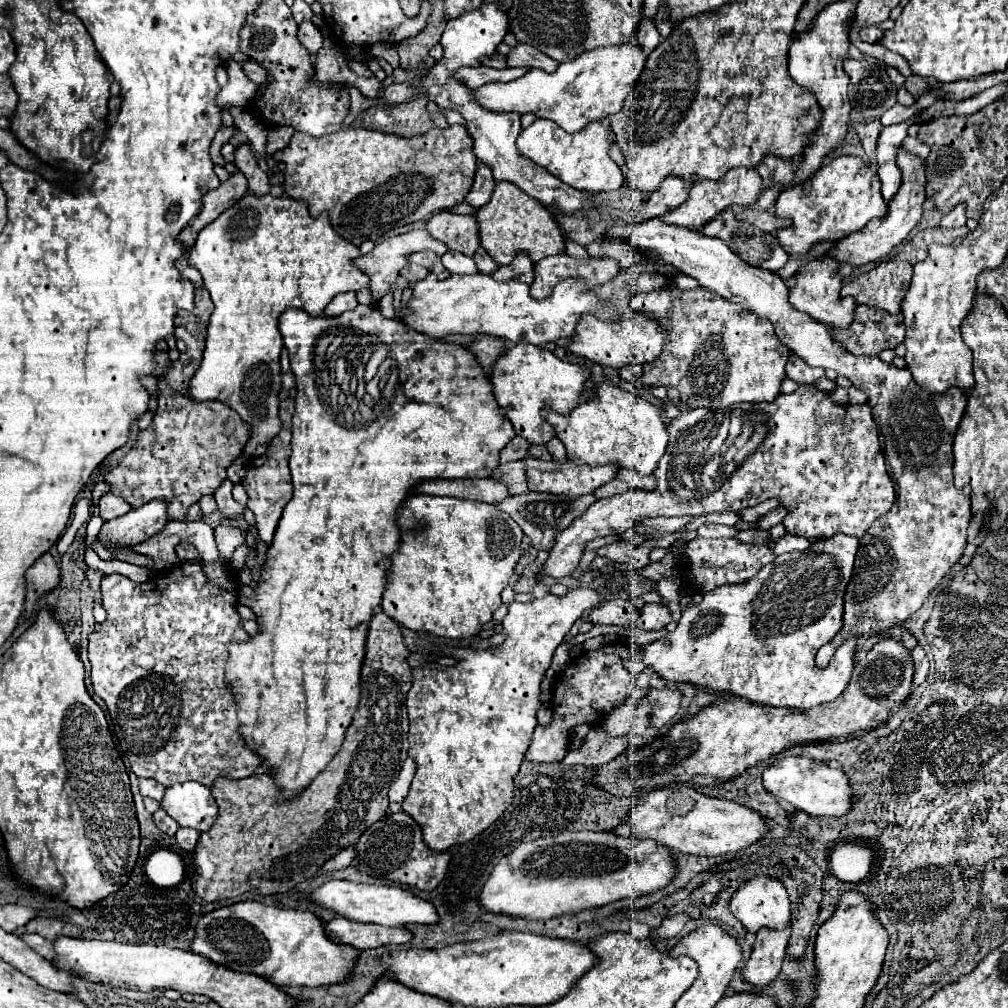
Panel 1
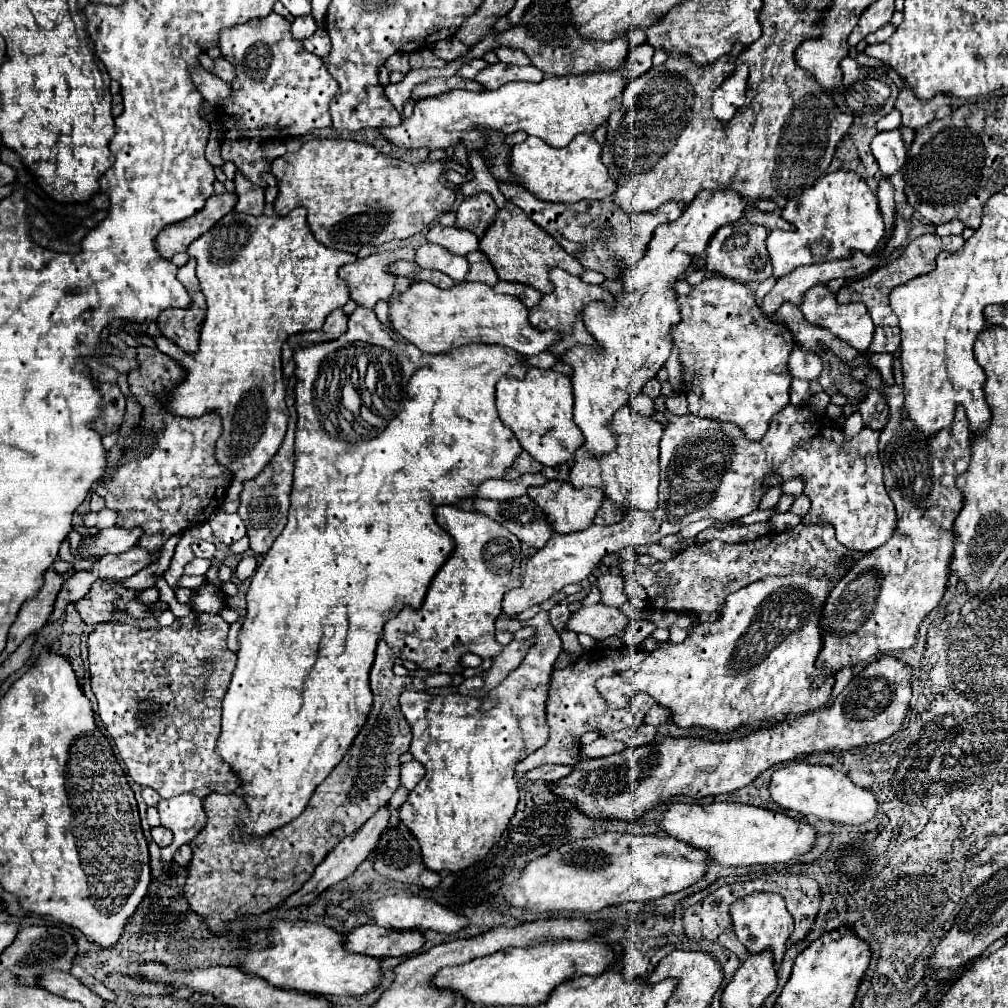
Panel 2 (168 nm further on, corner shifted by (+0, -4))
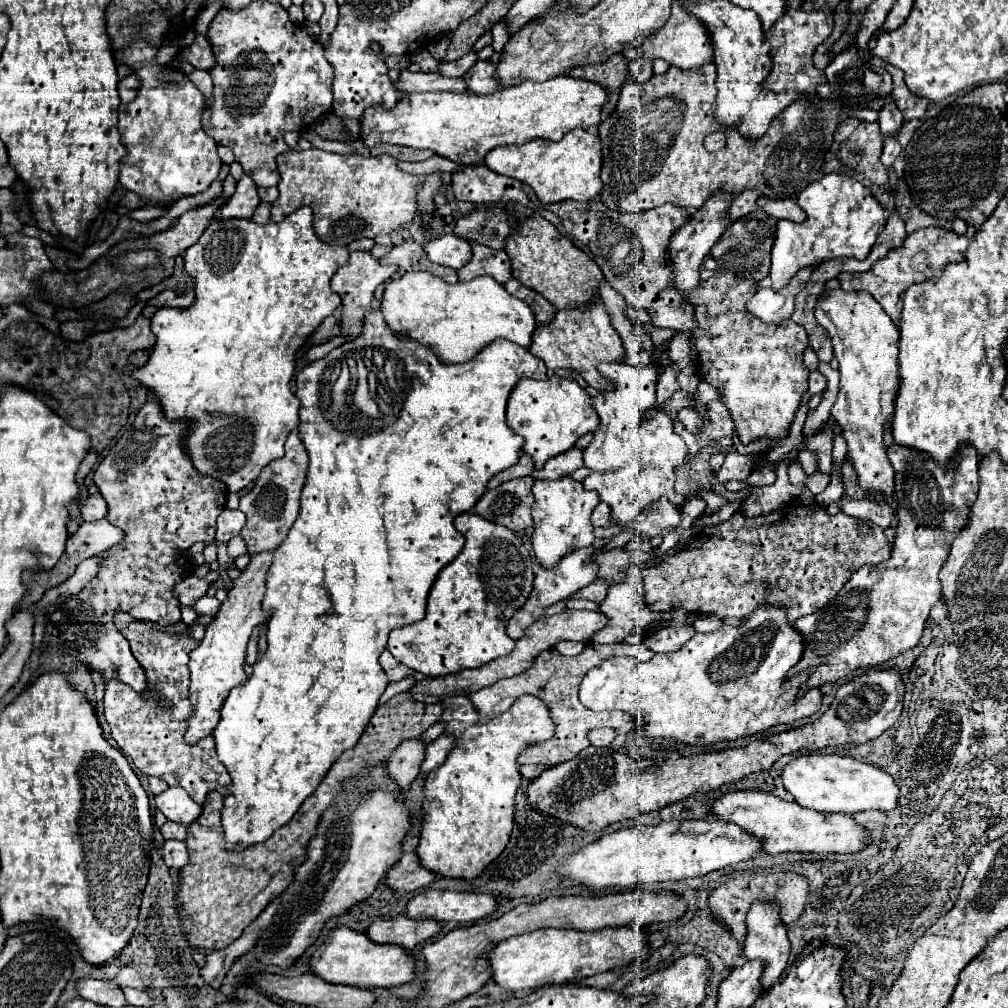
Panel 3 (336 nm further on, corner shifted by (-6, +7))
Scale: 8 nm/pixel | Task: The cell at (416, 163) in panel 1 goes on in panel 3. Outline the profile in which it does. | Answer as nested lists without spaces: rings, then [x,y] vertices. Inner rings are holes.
[[[313,147],[279,155],[277,167],[281,181],[277,185],[279,197],[271,205],[271,221],[279,223],[289,213],[307,205],[313,209],[313,229],[327,245],[345,247],[355,239],[393,233],[401,225],[411,223],[417,213],[417,193],[423,177],[399,171],[397,159],[391,155],[337,155]]]

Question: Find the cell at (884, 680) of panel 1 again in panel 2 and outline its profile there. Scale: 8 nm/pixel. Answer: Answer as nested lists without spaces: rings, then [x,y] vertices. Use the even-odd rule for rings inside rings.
[[[881,656],[875,662],[867,664],[859,674],[851,678],[851,682],[845,686],[845,690],[835,698],[833,706],[819,708],[807,716],[801,718],[789,718],[785,722],[777,722],[769,728],[759,728],[741,740],[733,742],[711,742],[705,738],[659,738],[657,742],[639,746],[639,748],[627,748],[617,754],[597,758],[597,760],[581,760],[577,762],[573,774],[567,778],[561,778],[553,784],[553,792],[575,802],[579,810],[589,814],[591,818],[621,818],[621,820],[637,820],[643,812],[655,808],[657,804],[665,802],[671,796],[695,796],[703,798],[709,794],[727,794],[737,788],[743,788],[751,784],[761,772],[771,768],[773,764],[795,760],[803,754],[813,752],[841,752],[855,746],[875,744],[885,738],[889,738],[893,732],[897,732],[903,724],[903,718],[907,714],[911,700],[911,670],[907,664],[903,664],[899,658],[893,656]]]

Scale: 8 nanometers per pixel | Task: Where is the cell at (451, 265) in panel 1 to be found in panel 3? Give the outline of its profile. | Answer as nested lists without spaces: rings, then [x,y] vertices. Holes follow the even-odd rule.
[[[445,235],[441,239],[427,243],[425,253],[429,261],[437,265],[459,269],[471,259],[471,245],[465,239],[459,239],[455,235]]]

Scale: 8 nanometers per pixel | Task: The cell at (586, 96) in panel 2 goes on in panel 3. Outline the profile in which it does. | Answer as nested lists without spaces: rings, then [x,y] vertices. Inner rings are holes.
[[[559,75],[555,79],[499,89],[491,95],[469,93],[409,93],[391,109],[367,107],[361,123],[361,139],[365,147],[377,143],[407,145],[413,149],[429,149],[435,155],[451,159],[459,165],[477,165],[499,145],[523,145],[531,139],[559,141],[565,133],[601,123],[601,107],[607,91],[591,81]]]

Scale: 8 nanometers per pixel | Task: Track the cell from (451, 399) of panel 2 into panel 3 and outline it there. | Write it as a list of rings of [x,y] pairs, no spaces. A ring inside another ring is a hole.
[[[371,309],[367,313],[365,325],[363,325],[363,335],[359,339],[345,343],[341,347],[335,347],[327,357],[309,363],[303,371],[297,373],[297,377],[295,377],[297,399],[301,401],[299,437],[309,453],[309,471],[307,471],[307,481],[305,481],[305,487],[301,493],[301,511],[299,511],[299,517],[293,523],[289,535],[285,537],[285,541],[273,551],[273,565],[267,573],[267,593],[263,599],[263,609],[271,611],[271,617],[267,623],[267,643],[269,643],[267,653],[263,655],[263,659],[259,659],[253,665],[253,675],[247,679],[247,683],[241,687],[235,687],[229,693],[229,697],[221,709],[221,721],[213,731],[219,761],[225,765],[225,769],[231,775],[231,785],[225,793],[225,805],[221,811],[221,823],[223,823],[223,831],[225,831],[223,849],[243,851],[249,845],[257,845],[257,843],[263,843],[265,839],[269,839],[269,835],[275,829],[283,827],[299,811],[301,803],[309,795],[315,793],[315,789],[327,775],[329,767],[337,761],[337,757],[345,749],[351,749],[359,741],[373,711],[377,709],[379,697],[383,695],[385,687],[389,685],[389,679],[387,679],[383,667],[379,665],[379,655],[383,653],[383,649],[387,645],[389,633],[397,627],[411,625],[411,623],[423,619],[427,595],[429,595],[433,581],[437,579],[439,571],[461,553],[461,549],[465,545],[465,537],[455,529],[453,519],[459,513],[467,513],[481,499],[483,491],[487,489],[489,479],[493,475],[497,475],[499,471],[517,463],[517,459],[521,455],[523,439],[519,435],[515,435],[505,423],[505,405],[507,405],[509,393],[513,391],[515,383],[521,377],[547,379],[547,367],[541,359],[533,357],[529,353],[529,349],[523,349],[517,343],[511,343],[505,339],[495,339],[483,351],[479,351],[473,359],[459,363],[459,365],[443,365],[437,361],[435,353],[429,347],[423,347],[421,343],[415,343],[415,341],[393,337],[393,333],[389,329],[385,329],[385,321],[383,321],[383,315],[379,309]],[[371,347],[373,347],[373,351],[377,351],[377,355],[375,355],[377,361],[373,363],[375,367],[379,367],[377,395],[387,403],[387,405],[381,405],[381,411],[389,413],[389,415],[371,419],[371,423],[361,423],[359,419],[355,419],[351,415],[349,405],[345,405],[345,391],[349,387],[347,357],[351,355],[351,351],[371,349]],[[335,405],[339,405],[339,421],[335,421]]]

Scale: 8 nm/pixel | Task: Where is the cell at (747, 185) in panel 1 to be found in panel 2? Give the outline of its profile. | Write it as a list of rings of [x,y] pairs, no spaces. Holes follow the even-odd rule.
[[[703,190],[701,194],[697,194],[697,198],[685,208],[685,212],[675,222],[665,222],[665,224],[657,226],[657,230],[649,242],[649,248],[645,250],[643,258],[629,270],[629,274],[623,282],[623,290],[615,300],[591,302],[585,306],[583,322],[585,322],[587,332],[595,338],[595,346],[577,344],[561,356],[561,362],[569,364],[573,368],[571,384],[573,384],[573,394],[575,394],[575,424],[583,432],[585,448],[591,454],[599,456],[599,454],[607,454],[615,448],[615,434],[609,430],[609,420],[619,410],[619,406],[627,404],[637,392],[641,392],[641,388],[647,380],[657,376],[659,368],[667,362],[667,358],[671,354],[671,348],[673,348],[671,330],[673,330],[673,326],[677,326],[677,322],[681,322],[679,308],[675,304],[677,294],[673,290],[673,284],[691,266],[691,258],[703,258],[707,242],[715,234],[715,230],[739,220],[743,216],[745,206],[747,206],[745,198],[741,198],[741,194],[733,194],[733,190],[721,190],[721,192],[719,190],[717,192]]]

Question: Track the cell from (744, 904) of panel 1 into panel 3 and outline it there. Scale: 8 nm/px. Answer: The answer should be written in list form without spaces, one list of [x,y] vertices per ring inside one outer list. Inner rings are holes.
[[[753,903],[753,907],[747,913],[747,937],[745,937],[745,947],[743,947],[745,957],[751,959],[761,959],[765,963],[765,971],[761,975],[761,987],[763,991],[769,991],[781,977],[783,969],[787,967],[789,953],[791,953],[791,943],[787,939],[785,925],[779,917],[779,907],[775,903]]]

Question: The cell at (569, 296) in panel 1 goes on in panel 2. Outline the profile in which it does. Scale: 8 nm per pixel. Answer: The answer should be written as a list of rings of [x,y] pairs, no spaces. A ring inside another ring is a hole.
[[[413,282],[407,292],[399,294],[397,298],[391,298],[389,302],[391,302],[389,318],[391,318],[393,328],[405,340],[409,340],[419,350],[429,352],[429,354],[447,352],[451,348],[457,348],[457,346],[469,344],[469,342],[483,342],[483,344],[499,344],[499,346],[513,348],[515,352],[519,352],[523,356],[533,356],[533,354],[539,354],[539,352],[547,350],[549,346],[557,344],[561,338],[561,332],[557,332],[557,330],[533,328],[529,324],[529,310],[519,298],[513,298],[509,294],[497,294],[491,286],[487,286],[483,282],[459,282],[449,290],[441,290],[441,288],[433,286],[431,282]]]

